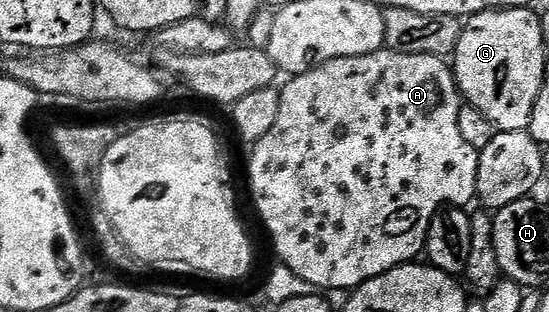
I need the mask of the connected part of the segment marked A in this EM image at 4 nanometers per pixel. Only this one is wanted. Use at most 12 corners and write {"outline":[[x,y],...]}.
{"outline":[[446,58],[281,87],[247,179],[278,262],[347,291],[476,198]]}

